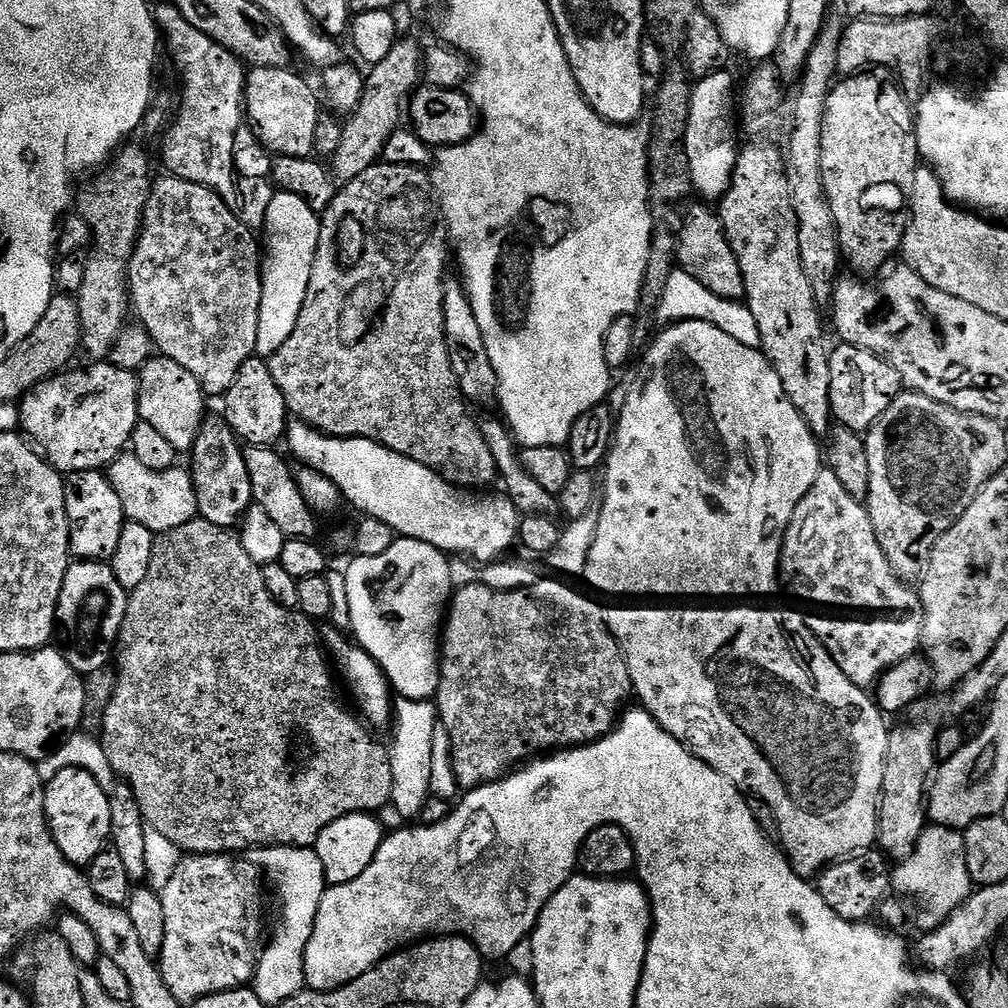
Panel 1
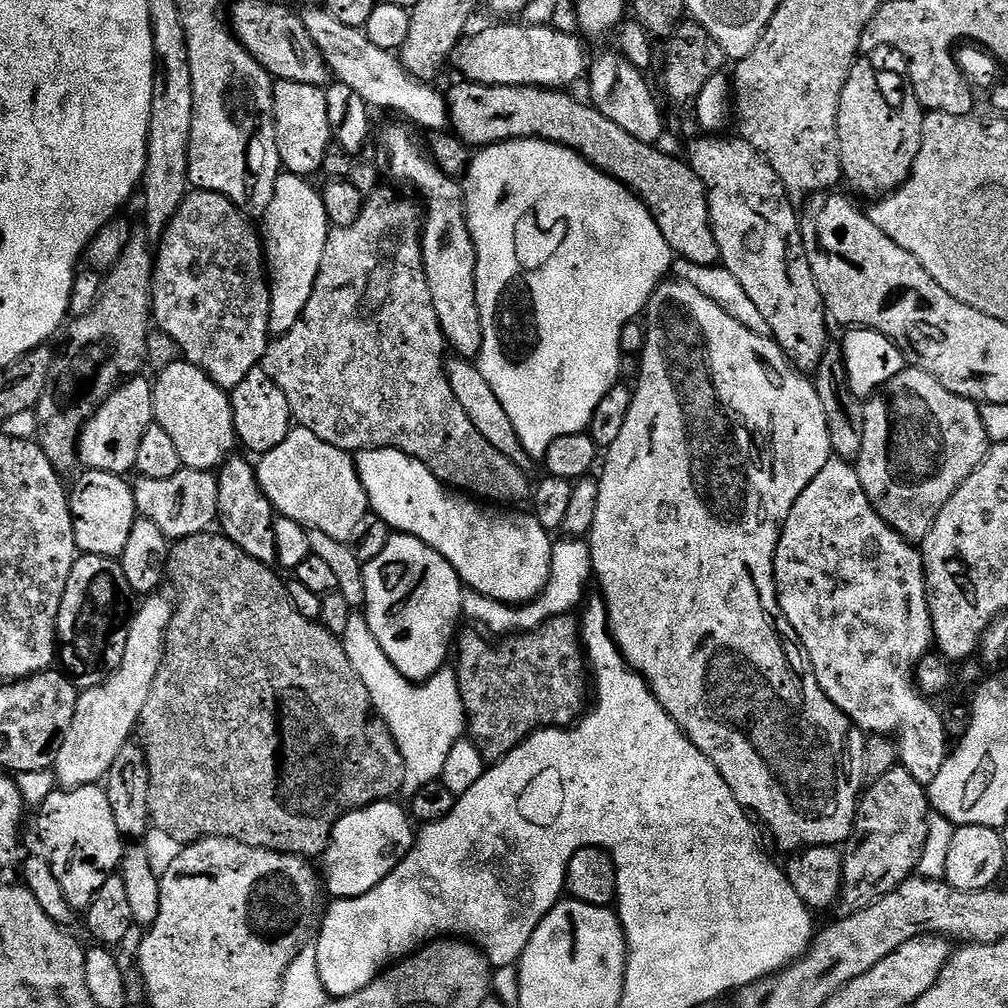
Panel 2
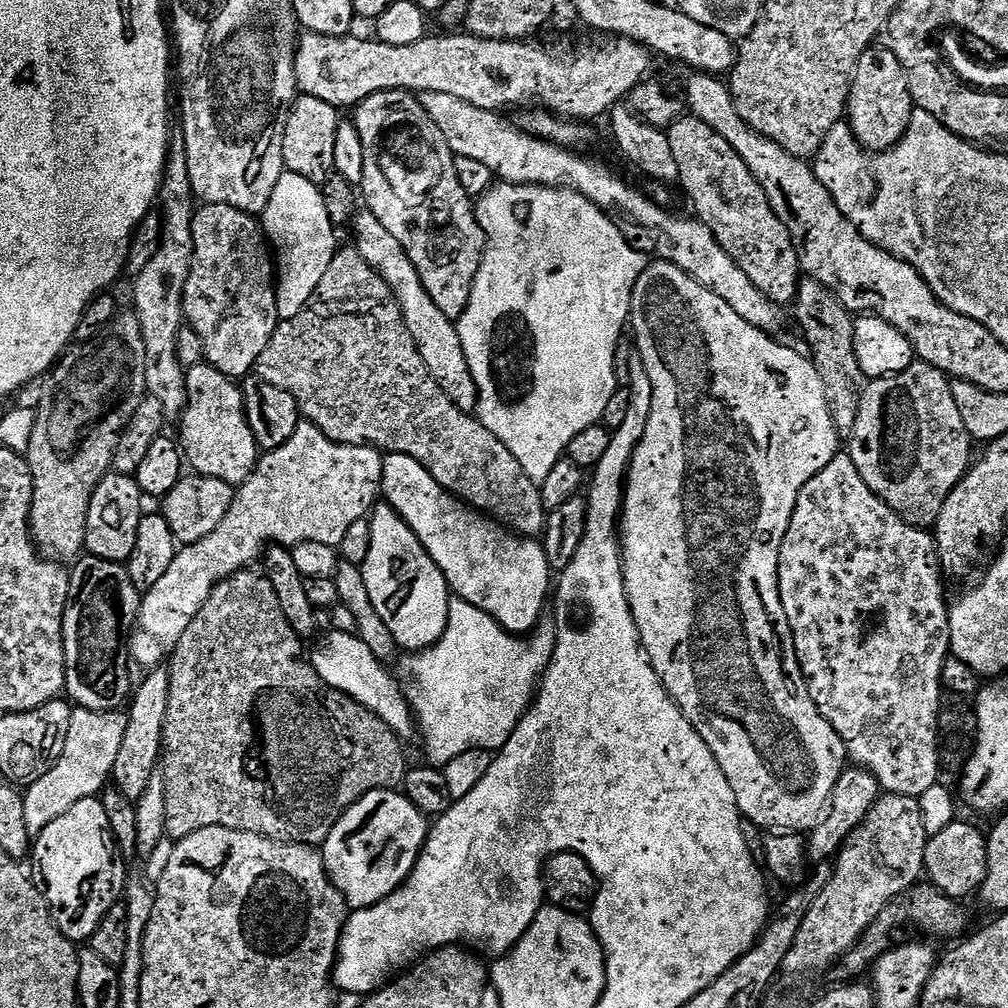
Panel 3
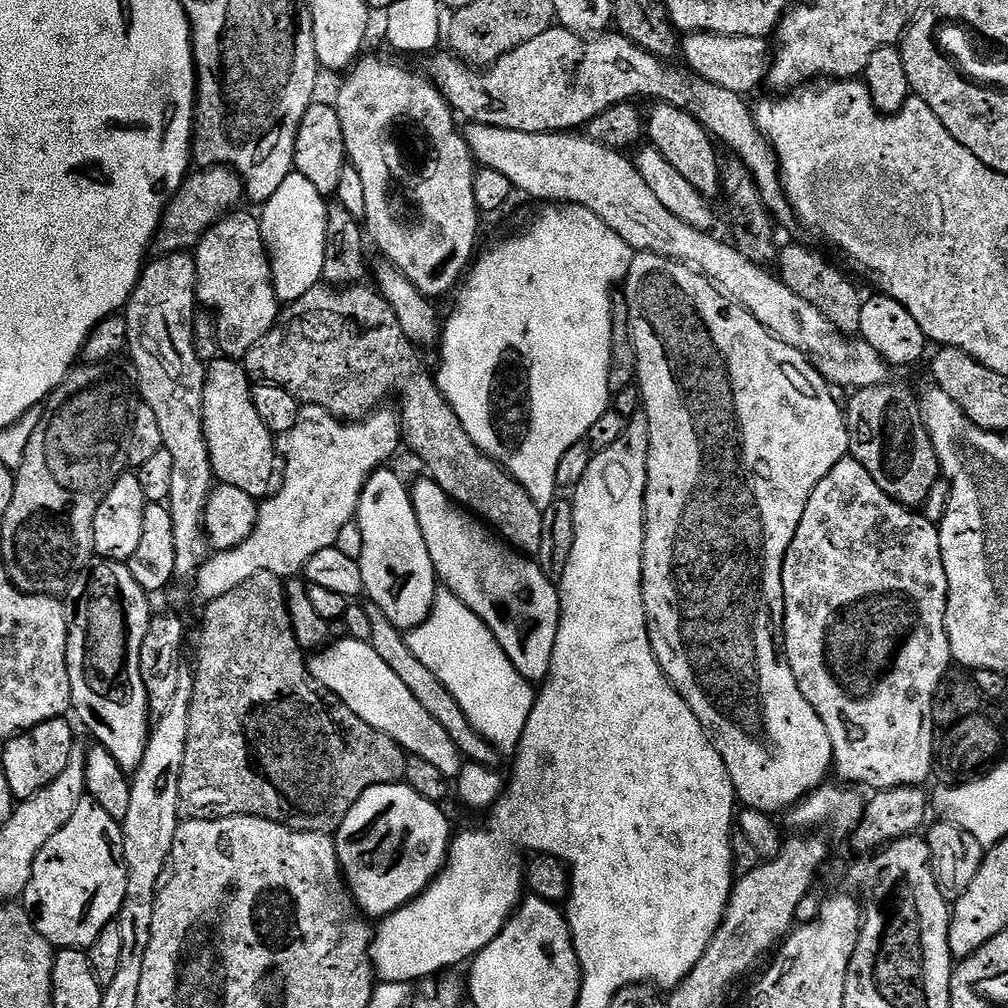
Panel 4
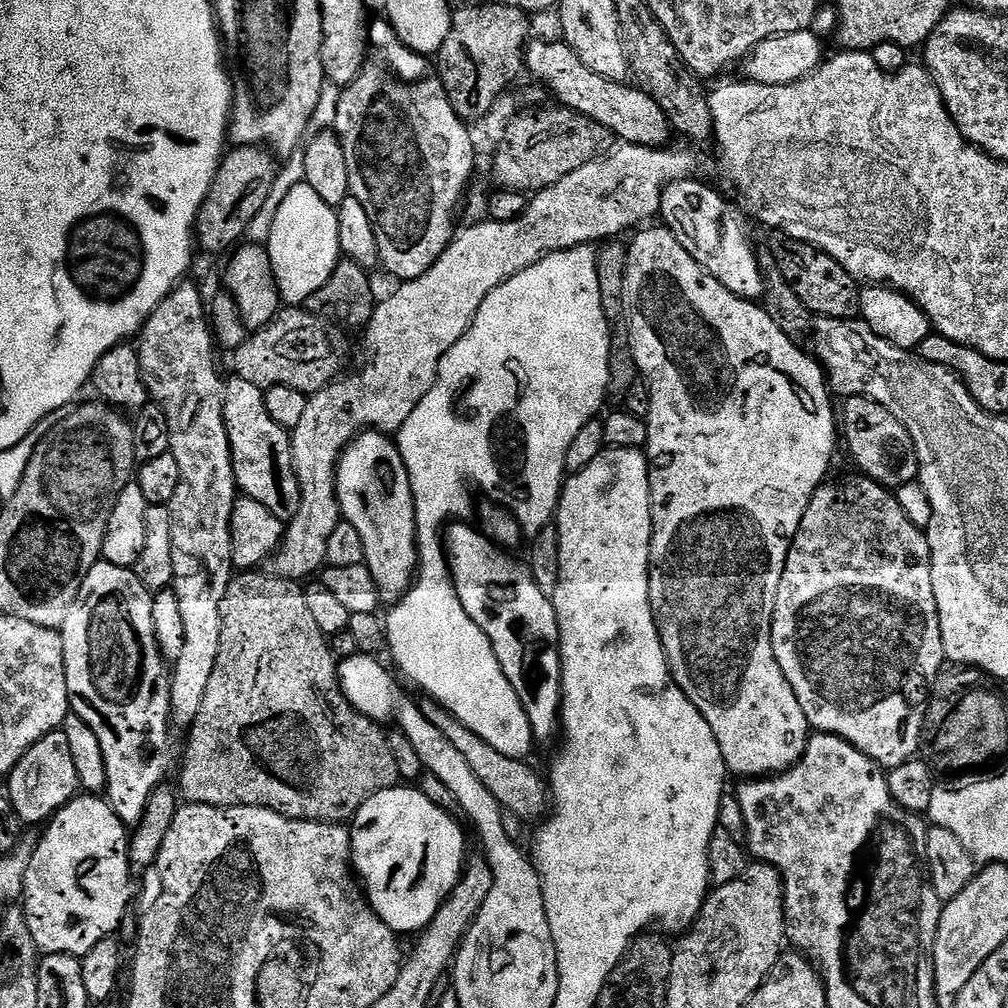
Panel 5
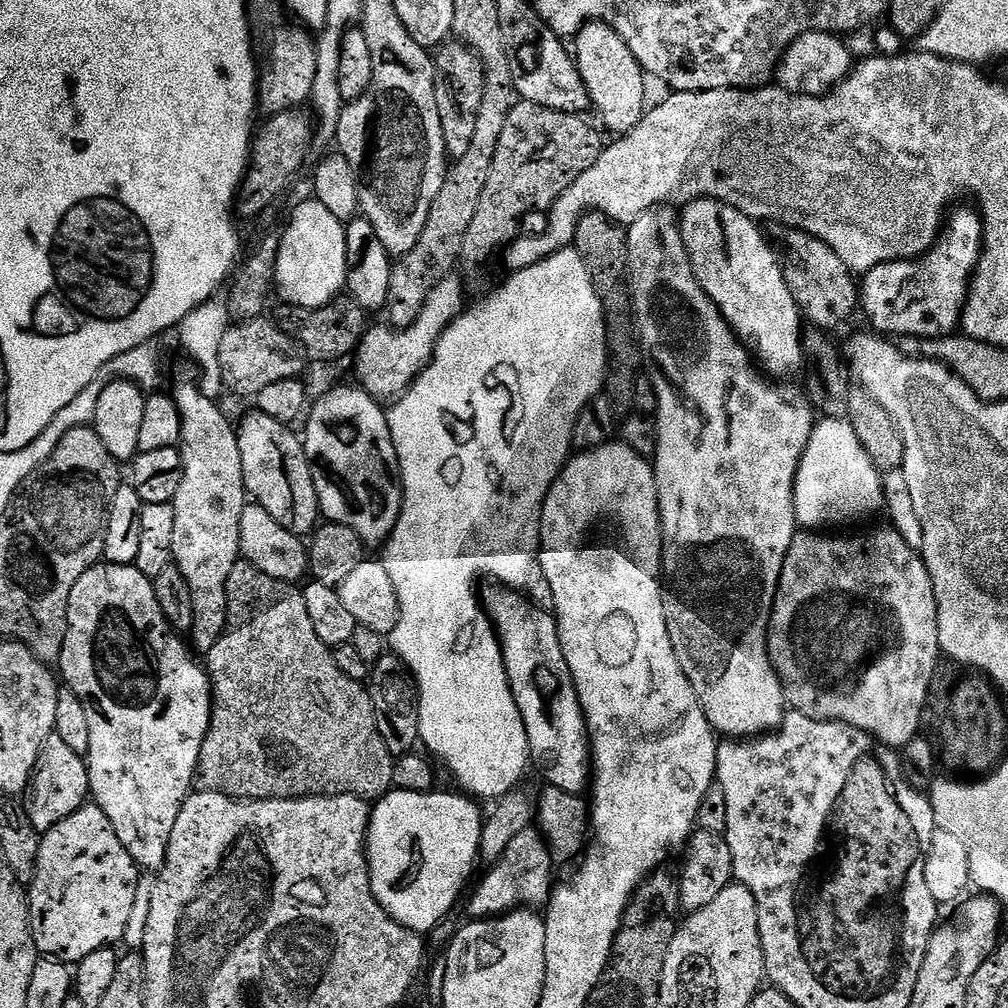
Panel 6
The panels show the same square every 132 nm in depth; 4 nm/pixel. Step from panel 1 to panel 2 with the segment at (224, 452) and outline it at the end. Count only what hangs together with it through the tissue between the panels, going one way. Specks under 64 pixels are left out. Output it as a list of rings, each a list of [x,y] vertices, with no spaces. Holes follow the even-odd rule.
[[[233,454],[220,465],[218,475],[218,528],[234,546],[238,546],[250,558],[272,566],[277,563],[276,535],[272,529],[274,509],[266,494],[260,489],[253,461],[243,460]]]

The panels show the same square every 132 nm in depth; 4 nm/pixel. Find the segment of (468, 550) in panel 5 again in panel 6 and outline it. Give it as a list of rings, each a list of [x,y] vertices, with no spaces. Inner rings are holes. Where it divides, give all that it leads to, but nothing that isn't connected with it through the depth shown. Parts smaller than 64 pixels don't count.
[[[492,582],[489,583],[489,585],[489,588],[486,589],[485,592],[483,589],[482,603],[484,605],[484,611],[487,612],[490,619],[492,619],[492,626],[496,630],[497,636],[500,637],[500,649],[504,655],[504,665],[508,671],[508,681],[512,687],[512,693],[514,694],[514,702],[518,706],[518,710],[522,714],[522,722],[526,726],[526,738],[528,739],[528,751],[530,753],[531,763],[534,765],[534,768],[537,768],[537,770],[544,775],[545,781],[543,783],[547,785],[547,787],[577,794],[583,793],[590,784],[590,737],[588,734],[588,724],[584,720],[584,711],[580,705],[580,695],[574,686],[574,678],[570,674],[570,666],[566,662],[566,654],[562,654],[562,642],[558,634],[555,615],[553,615],[551,611],[537,608],[527,595],[521,594],[517,589],[507,587],[499,582]]]

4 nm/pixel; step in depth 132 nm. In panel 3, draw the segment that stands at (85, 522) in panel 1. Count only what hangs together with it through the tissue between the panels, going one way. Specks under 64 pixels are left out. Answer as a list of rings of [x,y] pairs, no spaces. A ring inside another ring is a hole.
[[[113,471],[104,476],[102,482],[98,482],[90,498],[90,510],[86,518],[84,546],[87,555],[127,562],[138,538],[138,522],[142,515],[140,500],[142,501],[142,493],[132,476]]]

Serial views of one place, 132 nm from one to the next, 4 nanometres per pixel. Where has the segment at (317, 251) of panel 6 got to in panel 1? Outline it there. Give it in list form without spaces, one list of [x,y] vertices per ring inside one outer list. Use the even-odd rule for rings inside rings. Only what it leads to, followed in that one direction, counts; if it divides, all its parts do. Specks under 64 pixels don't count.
[[[277,191],[266,210],[262,229],[261,313],[258,314],[258,340],[255,355],[267,358],[277,352],[294,334],[306,290],[318,268],[318,242],[321,217],[298,194]]]

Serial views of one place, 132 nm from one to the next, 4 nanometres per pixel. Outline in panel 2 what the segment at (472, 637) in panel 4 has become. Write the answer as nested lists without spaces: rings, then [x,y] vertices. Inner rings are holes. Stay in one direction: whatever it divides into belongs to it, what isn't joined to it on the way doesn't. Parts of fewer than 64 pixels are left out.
[[[556,550],[552,554],[552,573],[548,579],[548,584],[535,600],[527,604],[513,606],[498,602],[494,598],[468,594],[464,598],[464,616],[467,619],[472,619],[476,624],[481,624],[484,628],[489,628],[496,635],[493,637],[496,638],[529,632],[538,626],[542,626],[550,618],[571,613],[573,611],[572,607],[576,603],[579,605],[585,597],[584,587],[587,586],[588,580],[590,584],[593,576],[591,551],[560,552],[560,550]],[[363,614],[352,615],[342,639],[350,666],[354,666],[358,678],[362,678],[366,691],[370,693],[370,702],[386,722],[402,754],[402,762],[406,766],[404,792],[420,793],[428,783],[441,779],[451,747],[466,732],[464,703],[455,671],[445,666],[426,681],[417,683],[407,680],[394,666],[394,662],[386,658],[382,646],[378,646],[378,638],[374,638],[368,629],[368,618]]]

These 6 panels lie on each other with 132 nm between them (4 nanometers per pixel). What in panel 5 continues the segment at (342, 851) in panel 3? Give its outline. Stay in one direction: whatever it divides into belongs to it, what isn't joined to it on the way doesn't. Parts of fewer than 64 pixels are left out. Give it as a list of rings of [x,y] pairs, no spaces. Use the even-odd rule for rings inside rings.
[[[412,786],[387,788],[374,794],[374,798],[367,800],[352,817],[350,831],[355,875],[378,918],[397,934],[423,932],[459,882],[466,863],[466,851],[464,852],[464,832],[456,825],[456,819],[455,815],[434,806],[430,798],[426,798]]]

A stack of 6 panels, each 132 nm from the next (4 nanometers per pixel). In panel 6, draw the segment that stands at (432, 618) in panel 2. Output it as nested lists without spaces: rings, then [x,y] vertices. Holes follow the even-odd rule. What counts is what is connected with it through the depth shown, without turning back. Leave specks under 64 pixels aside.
[[[359,386],[332,388],[315,404],[316,401],[307,413],[308,425],[302,431],[302,439],[314,478],[314,490],[318,494],[321,517],[333,524],[350,526],[365,545],[383,545],[404,511],[404,483],[400,477],[394,438],[390,434],[388,412],[380,409],[383,408],[381,401]]]

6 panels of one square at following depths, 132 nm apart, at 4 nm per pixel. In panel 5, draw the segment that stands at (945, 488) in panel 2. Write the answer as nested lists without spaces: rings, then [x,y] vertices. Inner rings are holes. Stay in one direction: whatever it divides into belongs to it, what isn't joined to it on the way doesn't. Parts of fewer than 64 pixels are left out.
[[[849,396],[843,404],[842,440],[848,443],[849,454],[860,467],[857,469],[889,490],[904,488],[911,480],[913,483],[920,475],[920,460],[916,457],[914,442],[906,426],[902,426],[902,422],[898,422],[890,410],[878,402],[867,400],[865,396]]]

